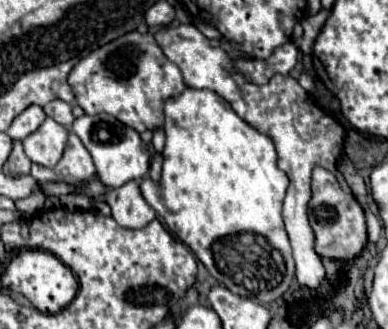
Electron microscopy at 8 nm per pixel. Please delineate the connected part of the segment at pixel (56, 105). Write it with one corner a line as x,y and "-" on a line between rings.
51,100
49,104
43,106
43,110
49,118
53,118
55,122
59,122
63,126
71,126
73,120
75,120
73,114
71,114
71,104
67,104
63,100

